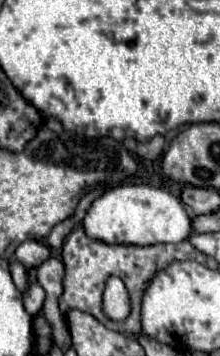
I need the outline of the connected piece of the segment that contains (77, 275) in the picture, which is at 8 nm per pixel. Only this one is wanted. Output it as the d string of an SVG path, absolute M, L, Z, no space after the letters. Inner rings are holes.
M77 225L75 231L71 231L69 237L65 239L61 257L63 257L63 263L65 263L65 269L67 269L65 279L63 279L65 289L63 289L63 295L59 299L61 313L65 315L67 309L73 309L73 307L81 309L81 311L87 311L87 313L95 315L105 327L127 333L131 337L135 337L137 331L141 329L141 303L143 303L143 295L145 295L147 285L151 283L151 279L175 261L185 261L185 259L201 259L203 261L203 255L197 249L193 249L193 245L187 239L181 241L181 243L165 243L165 245L149 245L149 247L107 245L107 243L89 239L81 225ZM111 275L117 275L117 277L123 279L123 283L129 289L131 303L133 303L131 315L125 321L119 321L119 323L109 319L103 313L103 289L105 289L105 283Z

